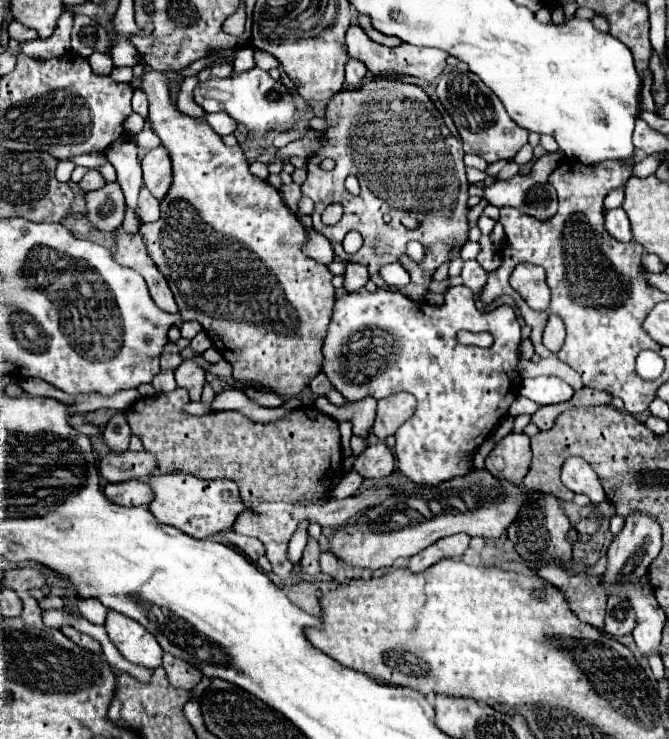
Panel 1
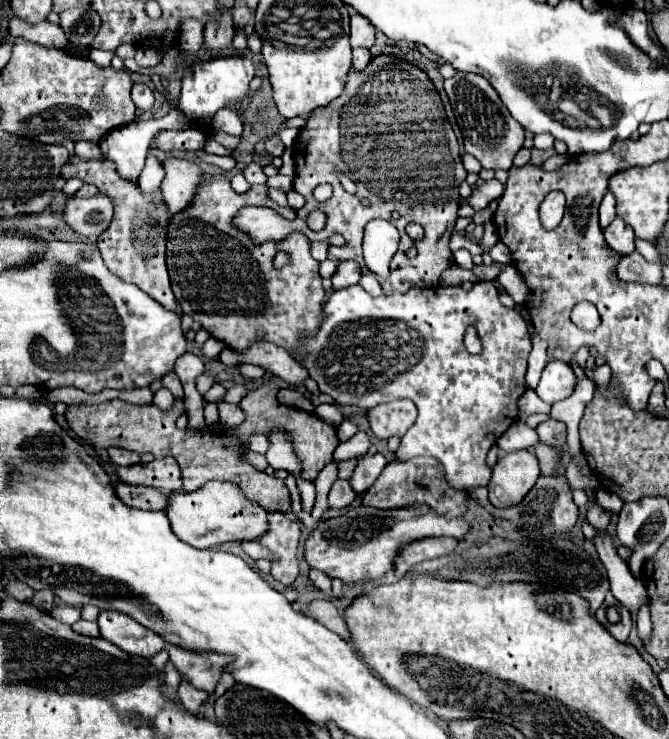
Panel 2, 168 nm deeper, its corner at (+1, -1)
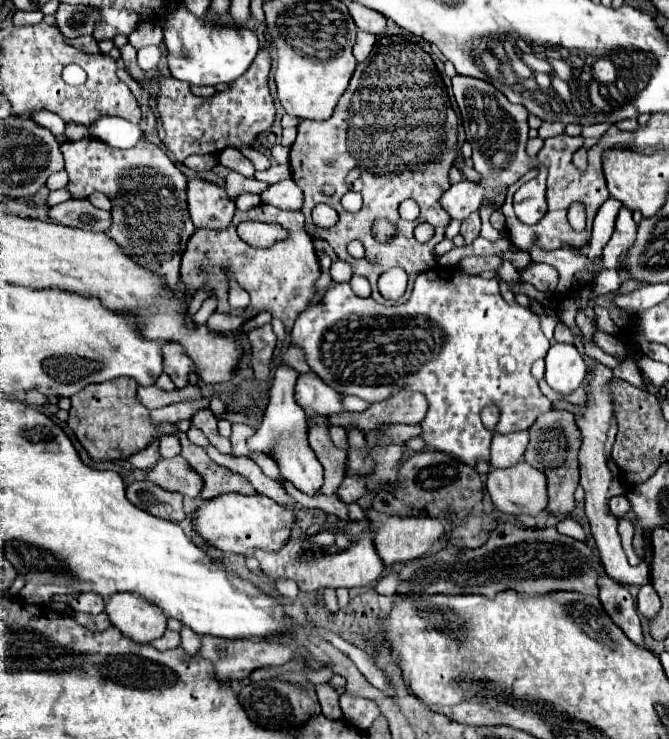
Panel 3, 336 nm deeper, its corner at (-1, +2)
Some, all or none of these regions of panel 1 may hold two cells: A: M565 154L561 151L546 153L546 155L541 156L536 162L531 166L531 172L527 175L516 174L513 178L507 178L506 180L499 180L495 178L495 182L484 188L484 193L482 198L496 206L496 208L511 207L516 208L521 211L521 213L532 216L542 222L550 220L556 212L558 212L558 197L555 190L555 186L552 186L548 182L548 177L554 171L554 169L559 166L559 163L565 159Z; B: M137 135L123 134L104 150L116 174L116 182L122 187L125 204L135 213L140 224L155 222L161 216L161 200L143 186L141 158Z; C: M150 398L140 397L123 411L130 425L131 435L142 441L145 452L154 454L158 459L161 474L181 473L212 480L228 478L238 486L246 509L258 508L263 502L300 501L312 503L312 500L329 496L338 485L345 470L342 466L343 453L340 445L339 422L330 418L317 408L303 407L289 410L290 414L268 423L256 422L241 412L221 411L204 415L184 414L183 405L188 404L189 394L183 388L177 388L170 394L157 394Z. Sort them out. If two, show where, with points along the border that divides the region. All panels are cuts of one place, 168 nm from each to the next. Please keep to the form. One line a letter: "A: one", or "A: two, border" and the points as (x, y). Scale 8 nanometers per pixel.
A: one
B: two, border (142, 184), (136, 200), (138, 217)
C: one

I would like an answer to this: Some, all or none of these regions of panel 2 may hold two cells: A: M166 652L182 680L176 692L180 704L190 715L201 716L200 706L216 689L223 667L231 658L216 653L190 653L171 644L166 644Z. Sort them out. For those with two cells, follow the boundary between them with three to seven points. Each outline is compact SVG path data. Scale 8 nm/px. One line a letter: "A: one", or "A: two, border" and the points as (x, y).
A: two, border (182, 682), (189, 682), (207, 694)

